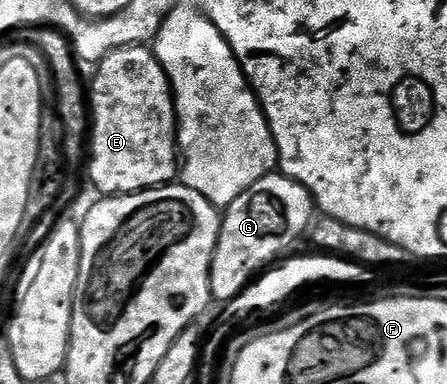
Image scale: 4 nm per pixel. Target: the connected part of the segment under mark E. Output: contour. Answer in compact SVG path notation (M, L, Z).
M131 45L122 47L106 55L95 66L96 78L90 81L90 156L87 158L88 177L104 195L118 193L140 193L143 189L156 189L159 185L175 182L178 177L178 146L176 143L176 100L172 98L172 85L168 82L166 71L148 45Z

